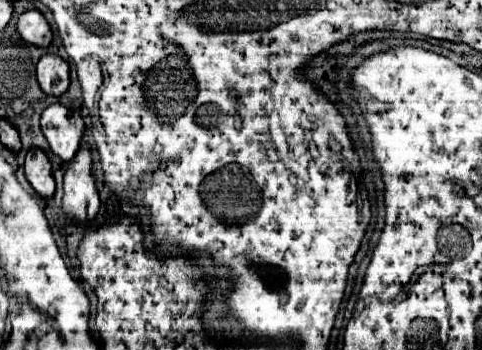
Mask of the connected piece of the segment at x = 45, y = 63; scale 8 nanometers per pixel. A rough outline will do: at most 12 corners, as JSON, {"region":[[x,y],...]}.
{"region":[[43,55],[37,81],[45,95],[59,97],[69,87],[69,65]]}

